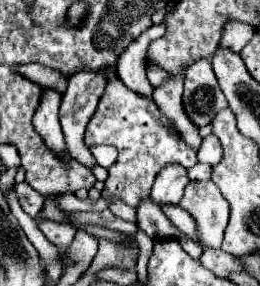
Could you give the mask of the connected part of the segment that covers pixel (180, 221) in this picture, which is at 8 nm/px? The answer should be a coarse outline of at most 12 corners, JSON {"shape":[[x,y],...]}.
{"shape":[[162,206],[162,212],[190,240],[198,242],[194,218],[180,206]]}

